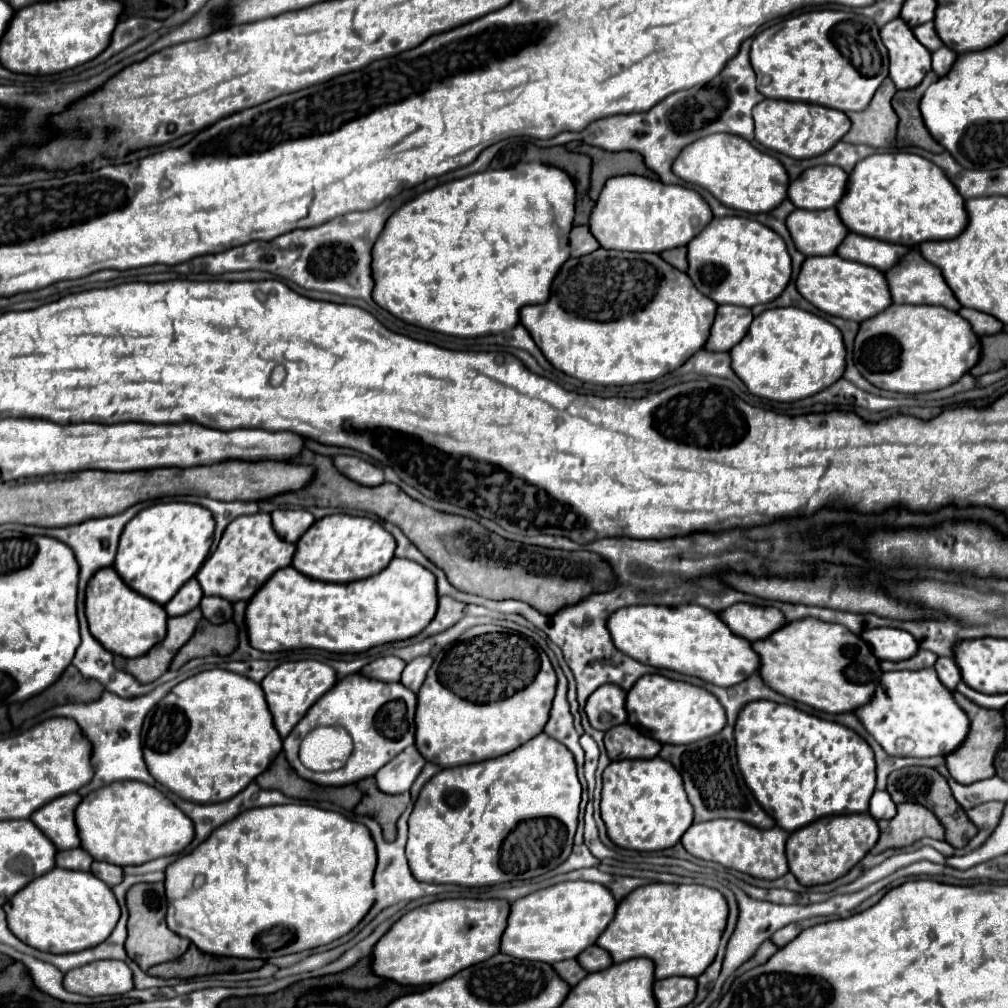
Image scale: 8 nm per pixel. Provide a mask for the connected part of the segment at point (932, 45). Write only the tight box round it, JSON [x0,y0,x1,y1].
[914,22,942,52]

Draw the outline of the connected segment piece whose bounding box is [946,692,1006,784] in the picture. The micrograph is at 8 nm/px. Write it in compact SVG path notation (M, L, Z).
M954 692L954 700L970 716L970 736L966 738L966 744L962 744L962 748L958 748L958 752L952 752L946 758L948 770L950 770L952 778L958 780L960 784L974 784L978 780L992 778L996 774L996 768L994 768L996 752L1004 748L1004 730L1006 728L1004 728L1002 710L982 708L982 706L970 702L968 698L964 698L960 692Z

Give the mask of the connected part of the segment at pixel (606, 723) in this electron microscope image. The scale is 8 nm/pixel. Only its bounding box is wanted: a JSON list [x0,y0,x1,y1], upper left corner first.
[586,684,626,730]

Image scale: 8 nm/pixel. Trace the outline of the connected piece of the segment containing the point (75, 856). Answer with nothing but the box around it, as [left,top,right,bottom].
[56,848,92,870]

